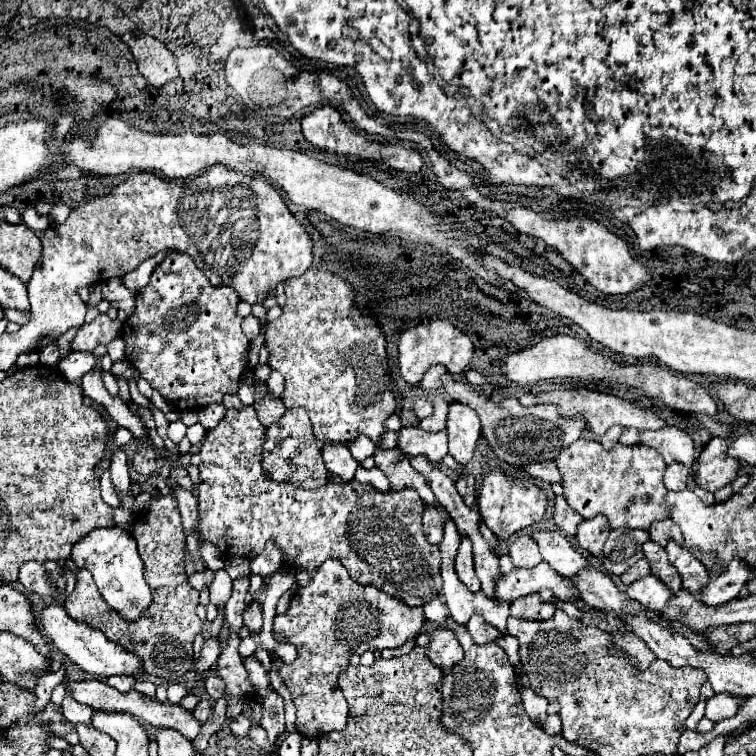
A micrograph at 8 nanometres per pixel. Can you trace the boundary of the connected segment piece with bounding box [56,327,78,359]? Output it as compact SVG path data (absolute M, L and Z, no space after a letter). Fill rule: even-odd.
M76 327L76 329L68 329L68 331L58 339L56 347L58 347L58 351L60 351L60 359L64 359L66 355L72 353L72 337L76 337L76 333L78 333L78 327Z

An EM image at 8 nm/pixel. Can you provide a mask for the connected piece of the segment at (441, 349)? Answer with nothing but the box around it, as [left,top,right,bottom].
[398,321,474,387]

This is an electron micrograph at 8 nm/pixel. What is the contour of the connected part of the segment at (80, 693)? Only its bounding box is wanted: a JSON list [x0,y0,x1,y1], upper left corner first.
[66,679,200,739]

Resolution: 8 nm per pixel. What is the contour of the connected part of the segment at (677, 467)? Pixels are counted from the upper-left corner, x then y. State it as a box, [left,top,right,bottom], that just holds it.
[664,463,690,491]

